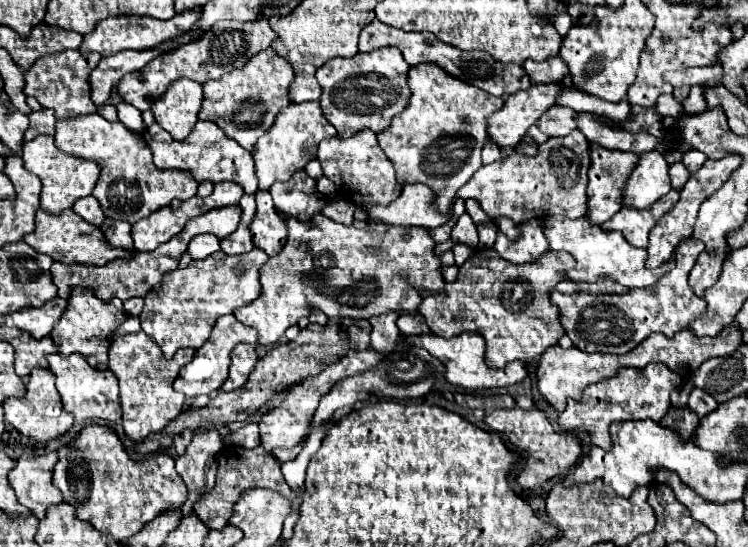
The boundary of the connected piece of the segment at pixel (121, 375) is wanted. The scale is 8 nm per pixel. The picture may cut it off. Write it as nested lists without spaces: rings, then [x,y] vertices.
[[[142,330],[132,334],[116,334],[110,344],[110,372],[118,378],[120,396],[122,396],[122,426],[128,438],[134,442],[142,442],[150,432],[158,432],[164,426],[168,426],[170,420],[174,420],[184,410],[184,400],[180,392],[172,388],[172,382],[176,380],[180,368],[190,362],[194,356],[192,348],[182,348],[174,354],[172,360],[166,360],[162,356],[162,350],[158,350],[156,342],[152,342],[150,336],[146,336]]]

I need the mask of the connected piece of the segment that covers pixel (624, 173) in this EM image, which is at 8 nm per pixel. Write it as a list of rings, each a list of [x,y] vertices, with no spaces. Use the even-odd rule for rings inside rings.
[[[590,144],[590,170],[588,170],[588,216],[590,222],[602,224],[610,220],[622,208],[622,188],[628,182],[630,170],[638,164],[640,154],[636,152],[622,152],[622,150],[608,150],[596,144]]]

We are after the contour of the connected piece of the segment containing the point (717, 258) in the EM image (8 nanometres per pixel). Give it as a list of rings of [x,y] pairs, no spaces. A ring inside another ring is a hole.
[[[704,250],[698,260],[696,266],[690,272],[690,286],[694,290],[696,296],[704,296],[704,292],[716,284],[720,272],[722,272],[722,262],[724,262],[724,252],[708,252]]]

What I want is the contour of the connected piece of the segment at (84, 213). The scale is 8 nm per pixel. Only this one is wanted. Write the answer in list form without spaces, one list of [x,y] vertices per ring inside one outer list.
[[[92,196],[80,198],[80,200],[74,204],[74,212],[80,214],[80,216],[82,216],[88,224],[92,224],[92,226],[102,226],[102,222],[104,222],[102,208],[98,206],[96,198],[92,198]]]

